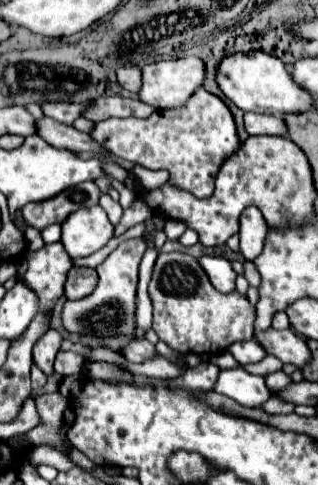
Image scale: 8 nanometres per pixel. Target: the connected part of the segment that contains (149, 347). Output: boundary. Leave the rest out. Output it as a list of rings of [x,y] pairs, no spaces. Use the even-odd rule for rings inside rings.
[[[131,339],[131,343],[127,341],[127,345],[125,345],[125,349],[123,349],[123,355],[125,355],[129,361],[133,361],[133,363],[145,363],[145,361],[149,361],[149,359],[155,359],[157,347],[155,347],[153,343],[149,343],[147,339],[143,339],[143,341]]]

